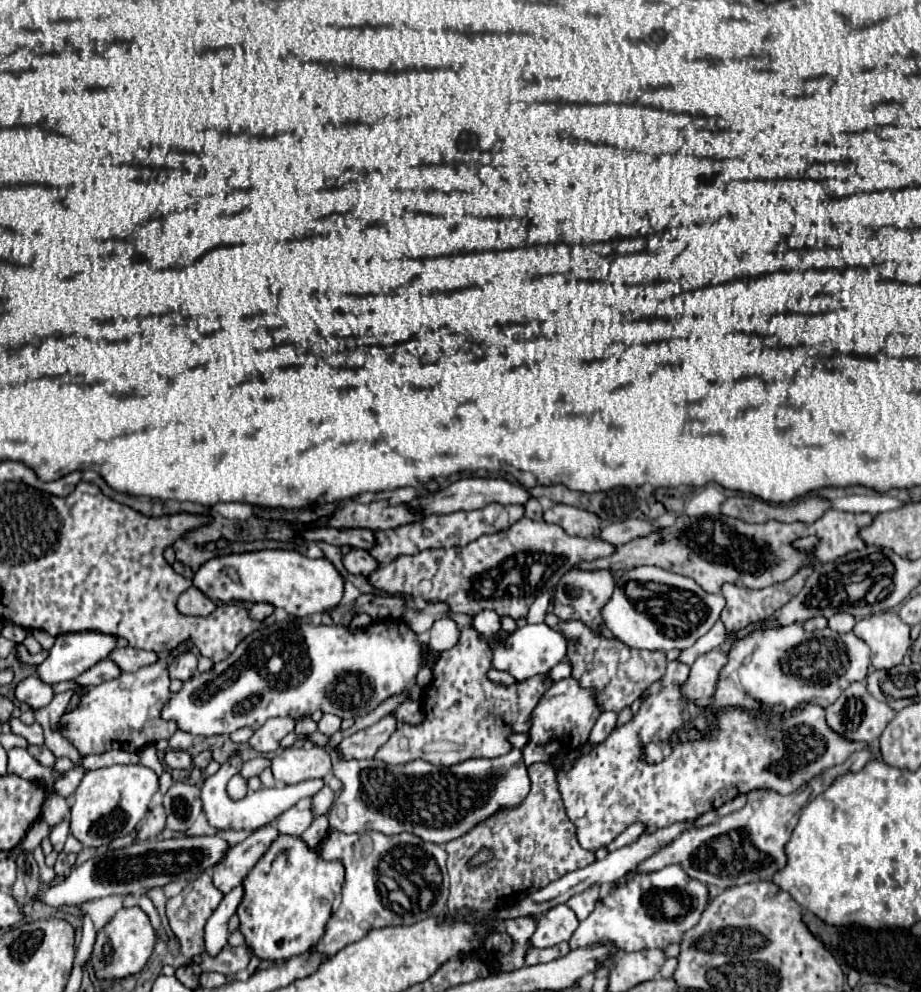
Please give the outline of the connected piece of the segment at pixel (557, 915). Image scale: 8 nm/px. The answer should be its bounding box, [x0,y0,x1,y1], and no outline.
[531,905,579,949]

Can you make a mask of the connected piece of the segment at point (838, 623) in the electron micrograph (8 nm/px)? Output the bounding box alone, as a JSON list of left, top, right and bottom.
[829,613,855,633]

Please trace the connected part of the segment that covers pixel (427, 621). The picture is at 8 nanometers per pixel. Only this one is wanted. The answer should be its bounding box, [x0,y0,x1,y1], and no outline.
[405,603,447,633]

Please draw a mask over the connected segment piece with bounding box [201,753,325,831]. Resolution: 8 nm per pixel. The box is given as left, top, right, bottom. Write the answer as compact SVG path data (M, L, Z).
M235 753L221 765L221 769L213 777L207 777L207 781L201 787L203 809L207 813L209 825L213 825L219 831L227 831L227 829L235 829L237 831L237 829L259 829L259 827L265 827L269 821L273 821L275 817L285 813L289 807L293 807L299 799L313 797L325 785L321 779L311 779L311 781L301 781L297 785L287 785L287 787L281 787L281 789L263 788L253 793L248 793L242 800L235 802L227 797L225 787L227 787L227 781L241 771L241 767L243 767L243 759L241 759L239 753Z

